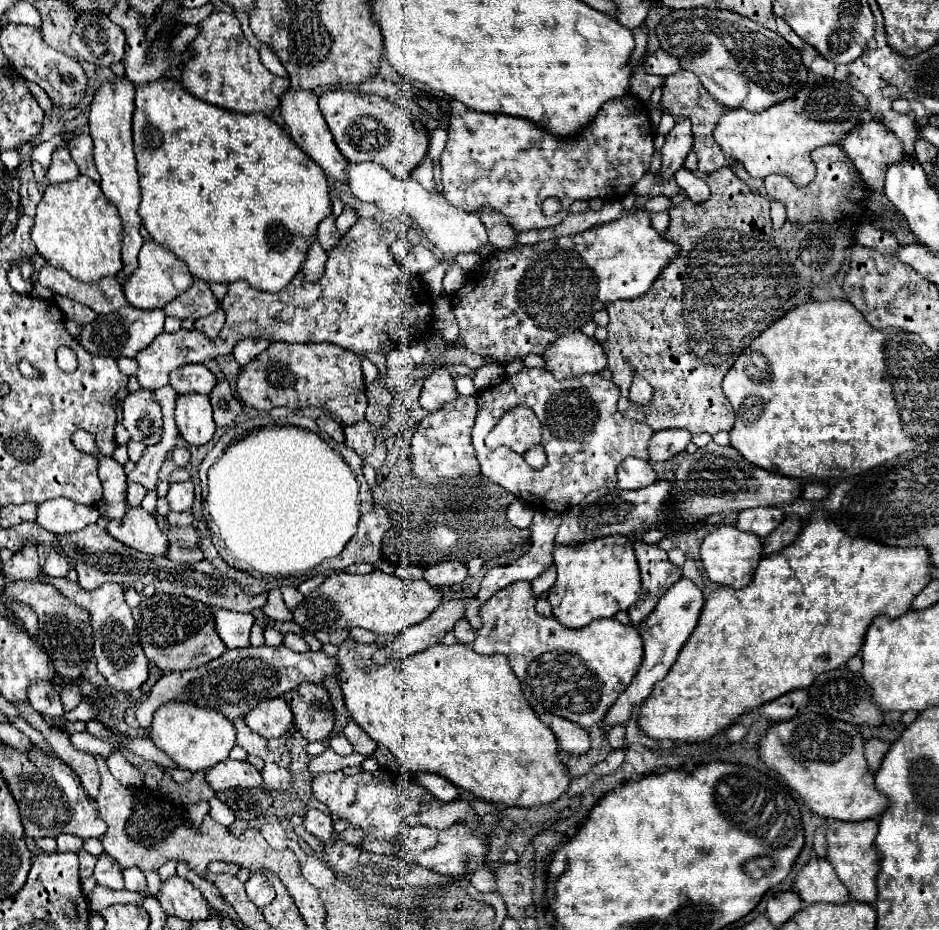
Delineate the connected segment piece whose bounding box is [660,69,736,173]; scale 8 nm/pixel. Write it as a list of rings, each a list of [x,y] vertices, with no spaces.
[[[676,71],[674,75],[668,75],[664,79],[664,85],[662,85],[662,101],[660,105],[674,117],[674,119],[680,119],[680,117],[690,117],[692,119],[692,131],[694,131],[694,151],[698,153],[698,169],[704,171],[704,173],[712,173],[720,167],[730,167],[734,165],[736,161],[734,159],[728,159],[720,147],[716,145],[714,137],[712,137],[712,127],[716,125],[716,119],[726,111],[724,107],[720,107],[720,103],[716,103],[708,91],[704,91],[700,79],[696,79],[696,75],[692,75],[692,71]]]

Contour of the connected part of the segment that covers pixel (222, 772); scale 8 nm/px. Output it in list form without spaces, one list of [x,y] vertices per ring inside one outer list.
[[[226,759],[206,771],[206,783],[214,791],[226,791],[232,787],[260,787],[262,777],[248,761]]]

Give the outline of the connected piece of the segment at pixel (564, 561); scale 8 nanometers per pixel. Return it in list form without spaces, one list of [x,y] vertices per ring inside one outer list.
[[[608,535],[594,541],[586,541],[580,545],[572,545],[568,549],[554,551],[554,565],[556,565],[556,583],[550,589],[548,601],[554,609],[554,617],[564,623],[566,627],[580,629],[590,625],[596,619],[614,617],[618,611],[626,611],[636,599],[640,597],[640,569],[636,563],[636,555],[632,549],[632,541],[624,535]]]

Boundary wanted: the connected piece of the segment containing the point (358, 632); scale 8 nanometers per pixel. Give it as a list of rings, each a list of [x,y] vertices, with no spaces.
[[[358,627],[351,629],[349,636],[359,643],[368,644],[374,641],[374,633]]]

